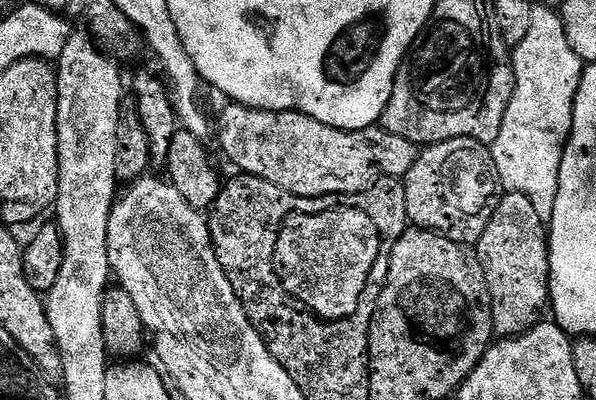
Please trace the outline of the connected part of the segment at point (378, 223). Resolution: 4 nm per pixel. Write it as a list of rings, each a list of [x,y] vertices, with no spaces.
[[[240,172],[234,173],[234,175],[234,178],[231,179],[226,186],[224,183],[224,185],[218,189],[217,199],[214,200],[207,214],[209,235],[213,241],[213,251],[217,258],[223,258],[223,260],[229,260],[229,244],[231,244],[231,240],[233,240],[235,236],[237,236],[239,242],[241,242],[241,240],[253,242],[251,236],[253,236],[253,238],[257,236],[259,242],[261,242],[261,238],[275,238],[282,219],[296,212],[315,215],[340,207],[358,209],[368,216],[369,220],[371,220],[376,227],[380,237],[385,240],[396,240],[403,237],[407,227],[410,225],[407,204],[405,203],[405,187],[402,179],[399,178],[378,178],[369,185],[366,185],[364,190],[355,194],[324,194],[321,197],[296,198],[294,194],[283,192],[283,188],[275,188],[275,184],[271,184],[259,176],[251,176],[250,174],[242,174]]]

